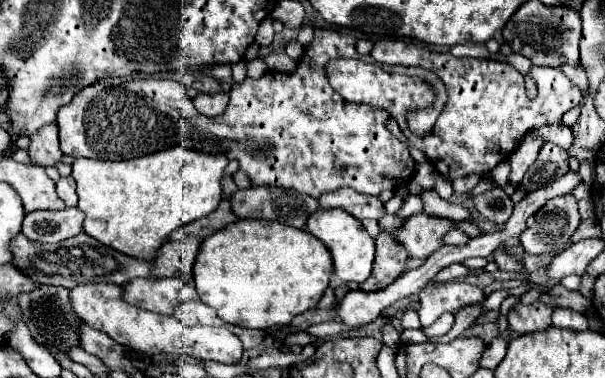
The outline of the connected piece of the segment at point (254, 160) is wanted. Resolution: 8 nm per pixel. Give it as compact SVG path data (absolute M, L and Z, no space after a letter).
M317 27L313 41L305 47L293 73L267 71L259 79L245 77L241 83L233 83L229 91L229 105L221 117L199 115L193 107L193 101L185 95L181 83L173 79L131 79L115 85L95 83L79 91L69 105L59 109L57 129L61 151L71 157L121 161L161 151L165 149L165 143L169 147L185 145L189 149L207 153L221 151L229 159L237 159L239 167L251 177L253 185L295 189L315 199L341 187L351 187L363 195L379 195L383 189L395 189L405 181L411 181L415 161L409 155L409 149L387 131L385 121L389 119L389 113L385 109L349 103L339 97L333 87L329 87L325 75L325 65L329 59L352 58L376 63L371 55L360 55L355 43L357 39L353 35Z

